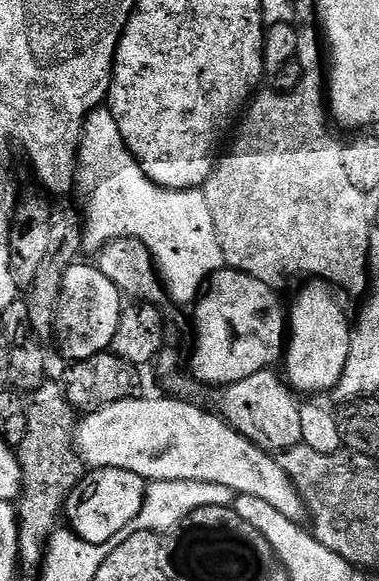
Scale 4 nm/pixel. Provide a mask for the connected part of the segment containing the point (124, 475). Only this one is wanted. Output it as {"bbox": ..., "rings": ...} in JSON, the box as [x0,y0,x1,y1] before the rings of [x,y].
{"bbox":[63,469,146,545],"rings":[[[93,469],[86,472],[85,478],[65,501],[63,513],[68,528],[87,543],[107,545],[116,542],[139,515],[145,502],[146,484],[139,475],[122,469]]]}

